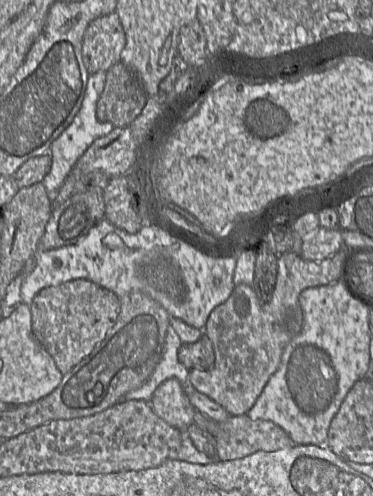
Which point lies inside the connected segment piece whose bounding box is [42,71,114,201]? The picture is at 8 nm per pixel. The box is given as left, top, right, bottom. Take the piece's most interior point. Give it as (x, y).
(85, 128)

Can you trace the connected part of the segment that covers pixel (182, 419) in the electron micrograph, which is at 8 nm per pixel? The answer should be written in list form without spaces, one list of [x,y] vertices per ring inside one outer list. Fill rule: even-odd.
[[[175,378],[162,382],[153,393],[149,404],[158,417],[179,430],[186,430],[191,424],[195,424],[193,418],[197,410]]]

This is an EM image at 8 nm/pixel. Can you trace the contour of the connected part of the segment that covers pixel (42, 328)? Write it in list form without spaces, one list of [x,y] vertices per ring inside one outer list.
[[[74,279],[41,289],[29,305],[32,332],[64,375],[106,337],[116,323],[120,299],[112,291],[87,279]]]

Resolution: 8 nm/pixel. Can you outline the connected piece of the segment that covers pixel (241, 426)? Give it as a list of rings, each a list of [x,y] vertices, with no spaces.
[[[240,415],[230,416],[226,421],[219,423],[219,432],[215,435],[216,457],[219,461],[241,459],[259,451],[274,452],[294,445],[289,435],[271,421],[252,420],[247,415]]]

